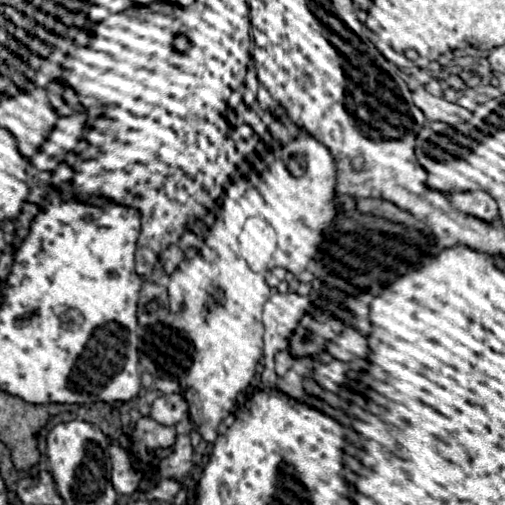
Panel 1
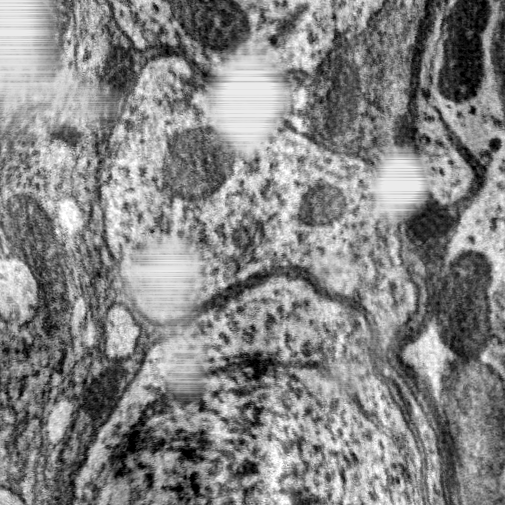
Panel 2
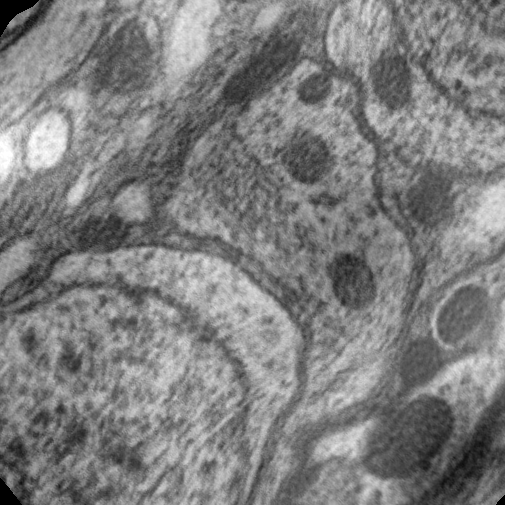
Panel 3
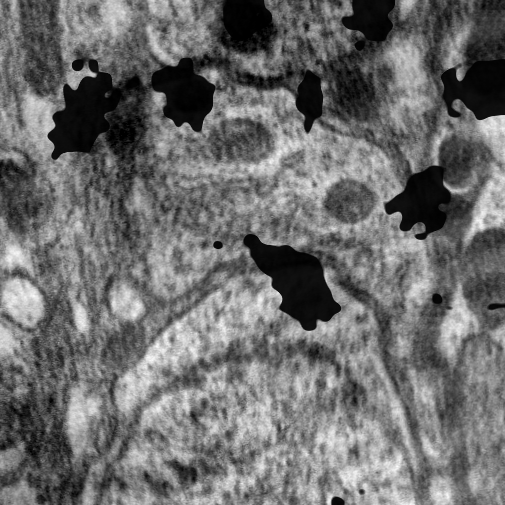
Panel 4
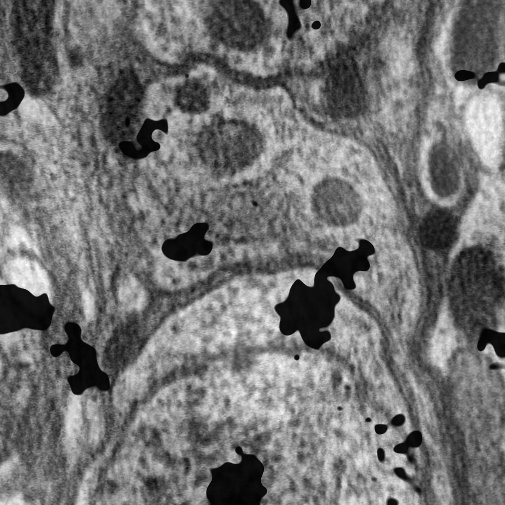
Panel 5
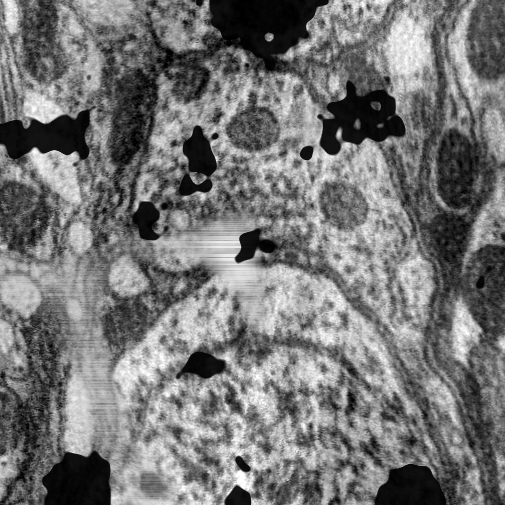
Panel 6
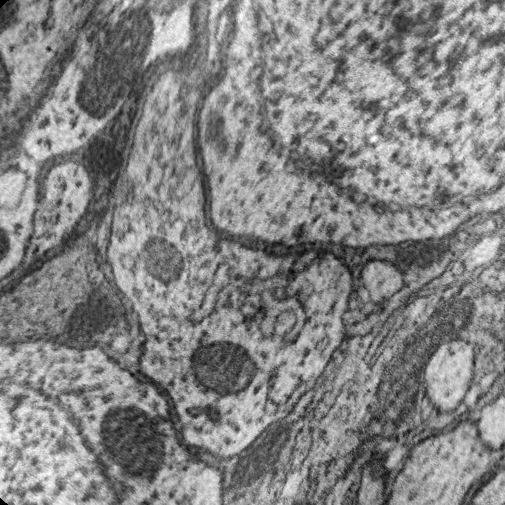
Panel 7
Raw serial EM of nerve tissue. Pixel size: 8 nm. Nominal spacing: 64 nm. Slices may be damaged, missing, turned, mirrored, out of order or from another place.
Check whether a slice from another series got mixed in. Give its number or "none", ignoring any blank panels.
1

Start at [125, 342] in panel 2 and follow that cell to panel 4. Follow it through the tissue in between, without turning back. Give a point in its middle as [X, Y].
[127, 305]

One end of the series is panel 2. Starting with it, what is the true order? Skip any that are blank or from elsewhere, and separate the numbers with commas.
2, 7, 5, 4, 3, 6

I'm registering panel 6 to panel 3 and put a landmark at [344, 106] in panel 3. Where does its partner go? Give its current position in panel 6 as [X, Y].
[236, 68]

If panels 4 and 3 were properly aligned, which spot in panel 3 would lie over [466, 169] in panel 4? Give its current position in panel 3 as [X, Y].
[461, 328]

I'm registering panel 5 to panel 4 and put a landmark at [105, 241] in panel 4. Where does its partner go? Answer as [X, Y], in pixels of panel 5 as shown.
[111, 231]

